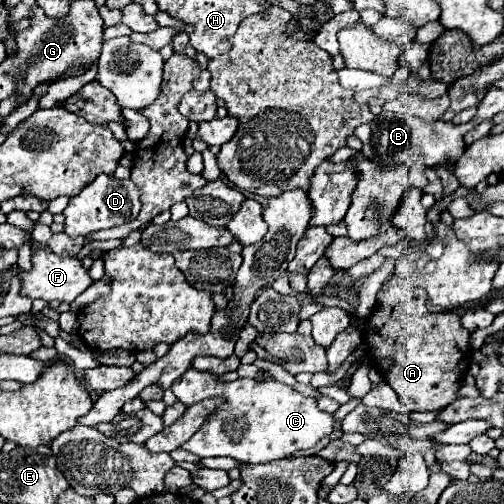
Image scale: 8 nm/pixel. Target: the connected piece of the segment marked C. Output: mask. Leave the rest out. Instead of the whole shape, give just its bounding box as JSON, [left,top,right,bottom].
[171,367,333,463]

